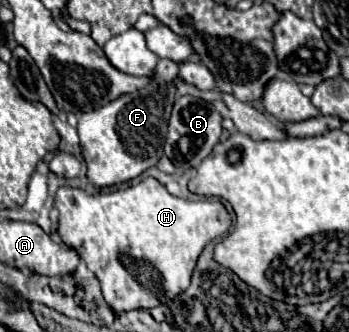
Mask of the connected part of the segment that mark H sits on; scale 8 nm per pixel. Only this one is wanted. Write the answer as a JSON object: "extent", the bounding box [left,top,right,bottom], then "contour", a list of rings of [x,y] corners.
{"extent":[55,177,231,311],"contour":[[[147,177],[127,189],[99,195],[87,195],[81,189],[61,187],[55,197],[55,207],[59,209],[57,233],[71,249],[77,251],[89,271],[97,275],[103,297],[113,311],[153,309],[183,293],[191,283],[193,269],[205,245],[225,235],[231,227],[231,215],[221,201],[187,201],[175,197],[153,177]]]}

